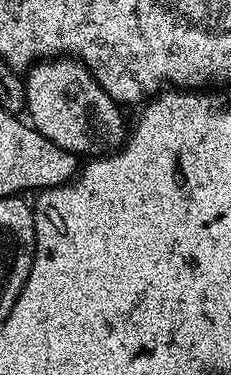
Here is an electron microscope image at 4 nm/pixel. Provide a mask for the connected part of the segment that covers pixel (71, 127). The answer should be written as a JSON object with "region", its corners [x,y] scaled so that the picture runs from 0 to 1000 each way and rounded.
{"region":[[[255,149],[229,160],[186,160],[173,165],[152,165],[143,176],[130,179],[121,195],[108,200],[108,235],[113,235],[113,283],[108,301],[130,304],[126,323],[139,328],[152,347],[169,347],[182,360],[208,373],[225,373],[225,384],[242,384],[260,395],[303,403],[307,411],[329,411],[342,416],[368,416],[368,411],[390,411],[372,416],[407,416],[429,405],[455,403],[463,395],[511,395],[524,392],[537,376],[537,347],[528,357],[528,304],[519,296],[515,275],[485,267],[485,256],[468,256],[468,245],[450,245],[450,235],[424,229],[424,216],[411,213],[390,197],[390,187],[377,176],[338,163],[333,155],[316,149]]]}

